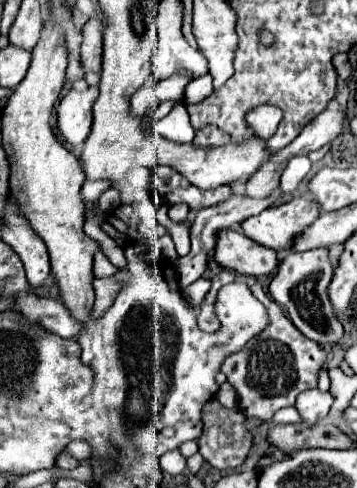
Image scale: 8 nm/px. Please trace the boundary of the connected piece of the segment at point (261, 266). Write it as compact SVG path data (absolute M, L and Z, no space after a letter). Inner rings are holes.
M233 229L221 233L215 261L229 271L253 277L273 275L279 265L277 253L273 253L273 249L265 249L263 245L257 245L253 239Z

